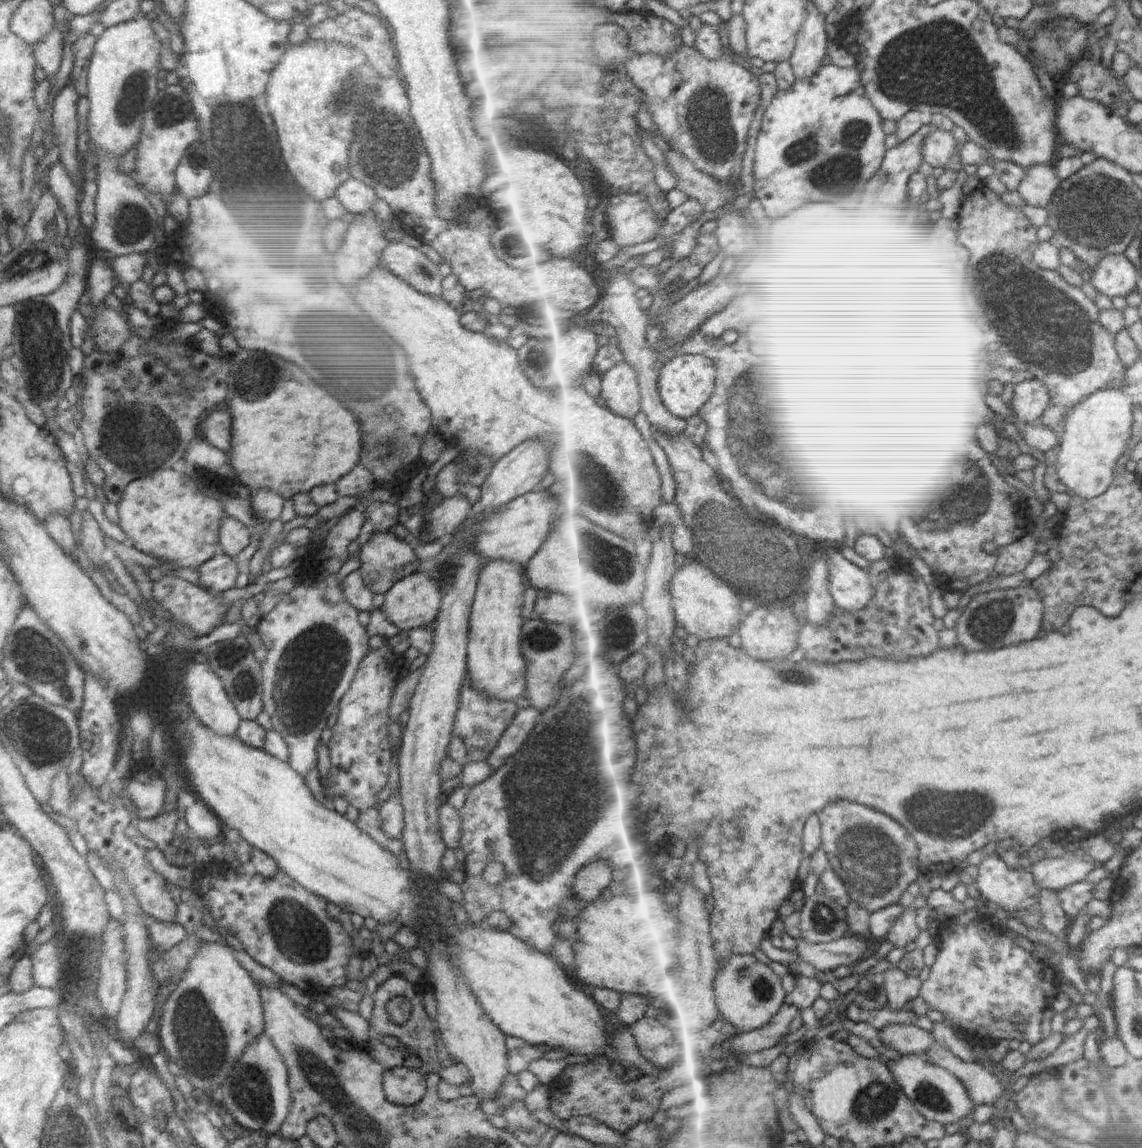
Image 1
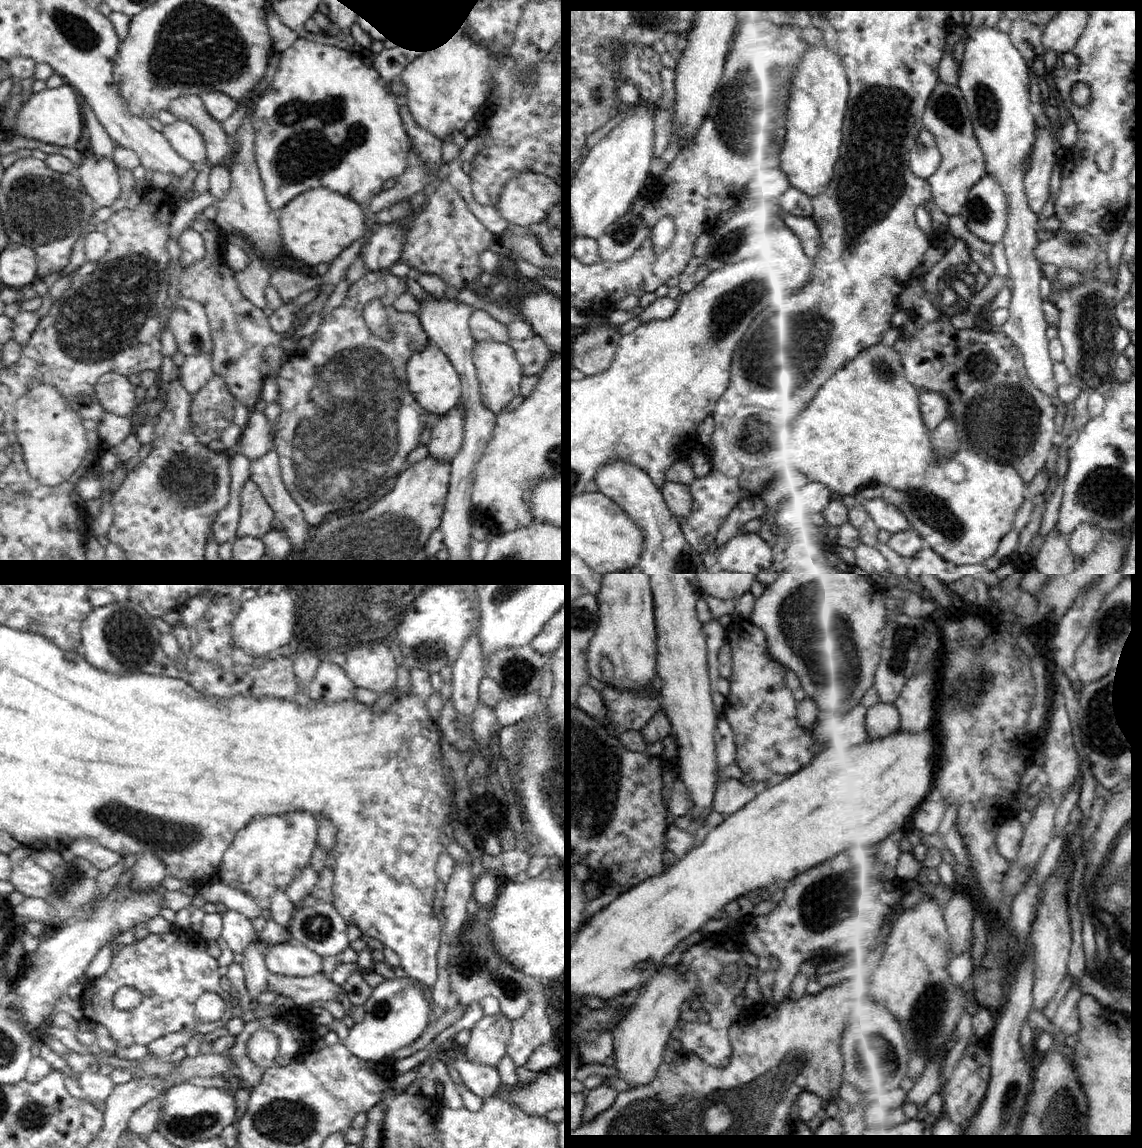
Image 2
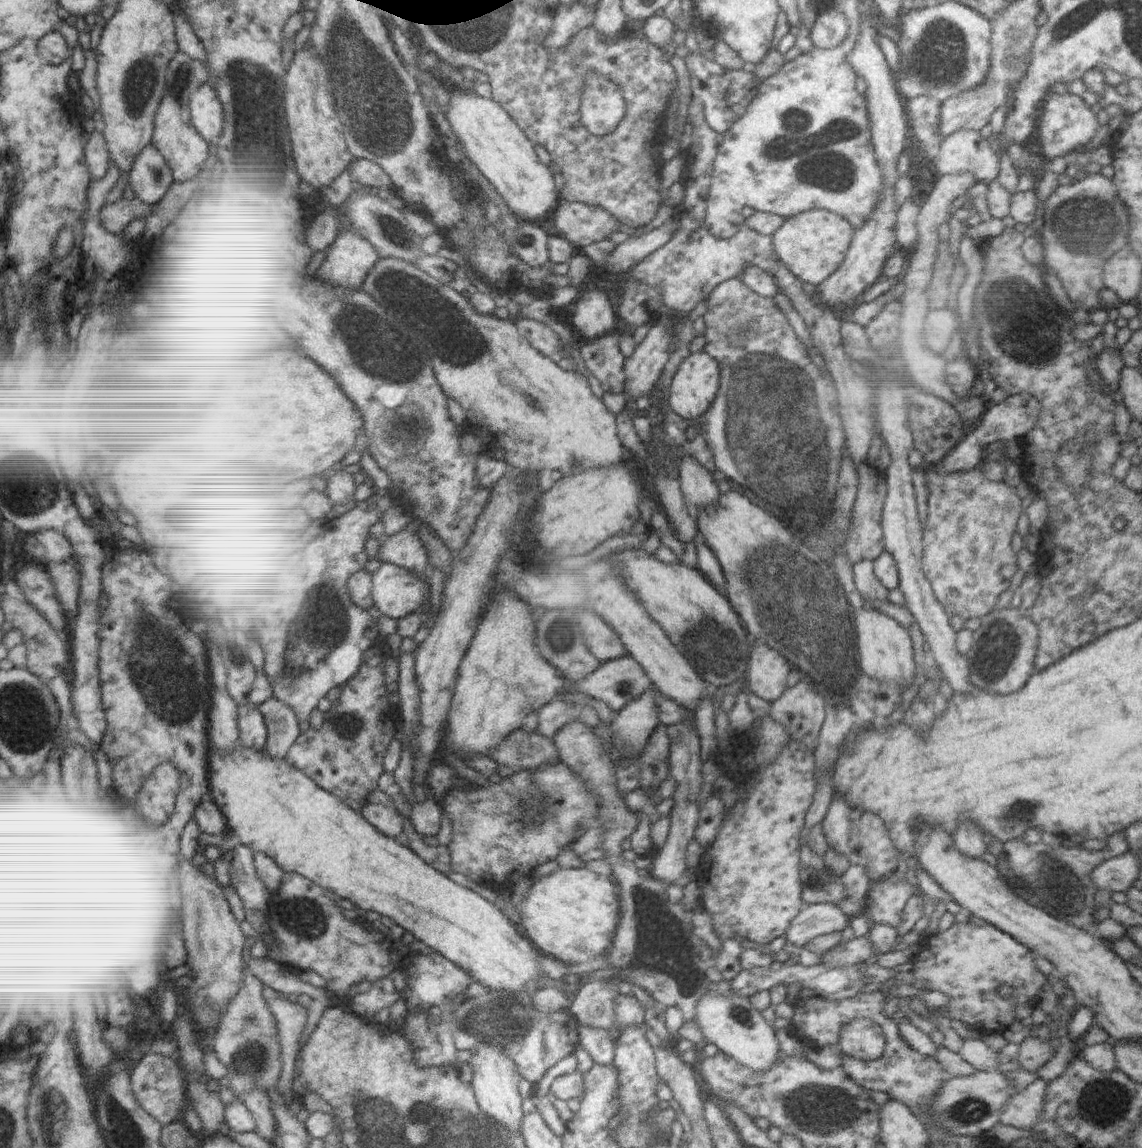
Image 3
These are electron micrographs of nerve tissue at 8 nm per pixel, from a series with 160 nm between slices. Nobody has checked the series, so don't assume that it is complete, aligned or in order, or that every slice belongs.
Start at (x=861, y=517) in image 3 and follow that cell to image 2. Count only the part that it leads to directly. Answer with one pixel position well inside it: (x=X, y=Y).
(x=256, y=517)

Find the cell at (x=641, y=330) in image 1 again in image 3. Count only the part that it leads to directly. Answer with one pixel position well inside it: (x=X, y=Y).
(x=699, y=488)

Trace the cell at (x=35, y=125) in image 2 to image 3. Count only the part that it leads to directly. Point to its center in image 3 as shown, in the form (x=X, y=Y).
(x=1066, y=124)

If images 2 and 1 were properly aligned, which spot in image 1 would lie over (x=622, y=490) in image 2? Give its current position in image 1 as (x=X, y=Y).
(x=508, y=488)

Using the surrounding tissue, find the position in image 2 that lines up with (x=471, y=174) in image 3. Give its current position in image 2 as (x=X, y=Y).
(x=666, y=167)

